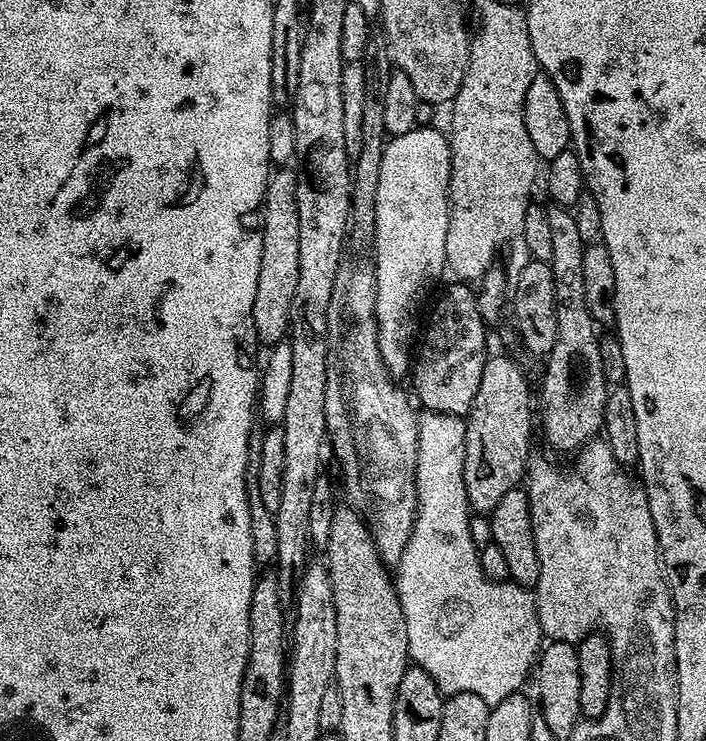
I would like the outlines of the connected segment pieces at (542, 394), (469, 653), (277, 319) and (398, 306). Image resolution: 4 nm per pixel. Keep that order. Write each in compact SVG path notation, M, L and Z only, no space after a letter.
M559 206L549 207L548 217L554 250L550 263L554 274L558 338L546 357L548 369L540 392L538 388L538 424L544 427L544 440L554 451L575 453L601 435L610 385L602 374L598 325L586 306L582 283L582 254L586 245L582 234L578 234L578 222L569 209Z
M425 411L423 415L419 417L420 425L418 426L418 462L416 463L416 521L412 527L412 533L410 538L406 542L406 550L402 550L402 558L394 566L394 583L396 585L396 593L400 599L400 605L402 606L402 614L406 618L406 642L408 643L408 658L413 665L420 667L430 674L430 678L434 678L434 682L439 686L441 693L445 697L453 696L454 694L478 694L478 698L482 698L482 702L486 702L489 706L502 702L502 698L510 698L510 694L521 691L525 686L524 683L529 683L530 677L534 672L534 665L537 663L540 655L540 649L542 647L542 633L540 630L540 623L538 622L538 614L536 613L536 598L535 595L529 589L520 587L519 584L514 584L508 580L504 581L491 581L490 578L486 578L486 574L483 573L482 566L479 564L479 551L477 549L474 538L470 538L470 522L472 516L470 515L470 509L468 507L468 499L466 498L466 482L464 481L464 463L466 462L466 423L459 416L451 416L445 412L430 412Z
M281 167L268 177L264 195L262 266L258 266L258 290L254 290L254 330L261 345L271 346L285 339L290 326L290 306L298 283L298 194L296 172Z
M436 126L414 127L384 145L376 191L376 325L378 350L388 375L407 377L410 349L418 336L416 303L420 291L446 268L448 170L452 146Z

